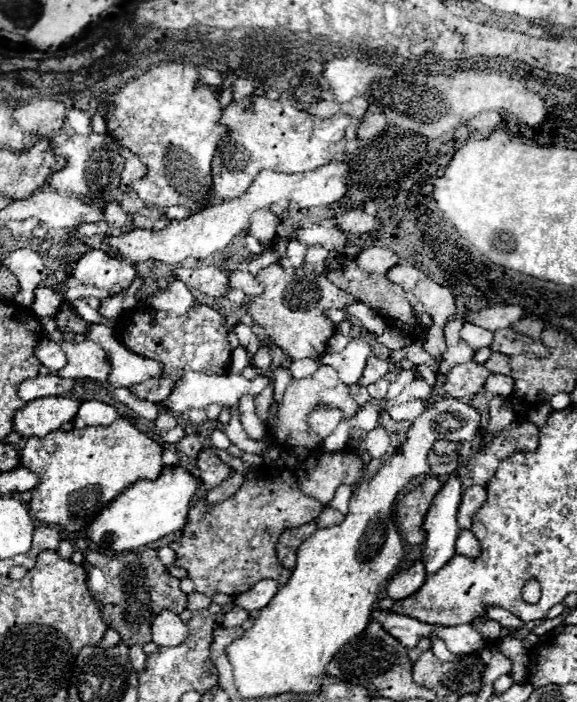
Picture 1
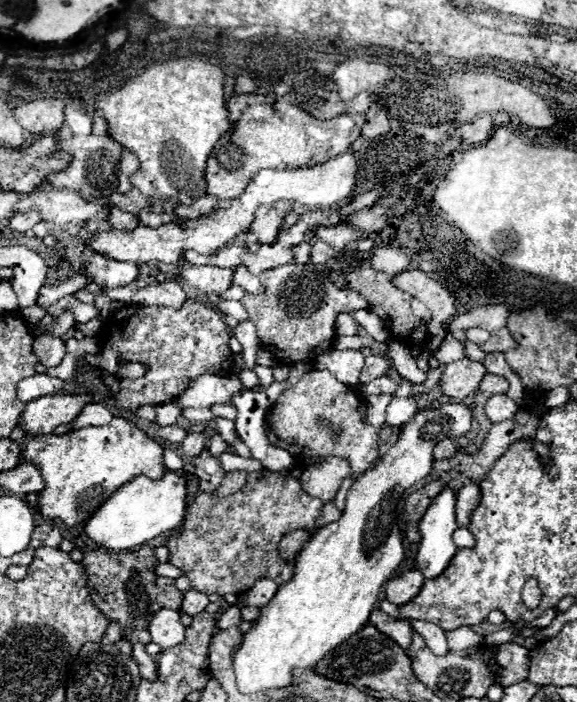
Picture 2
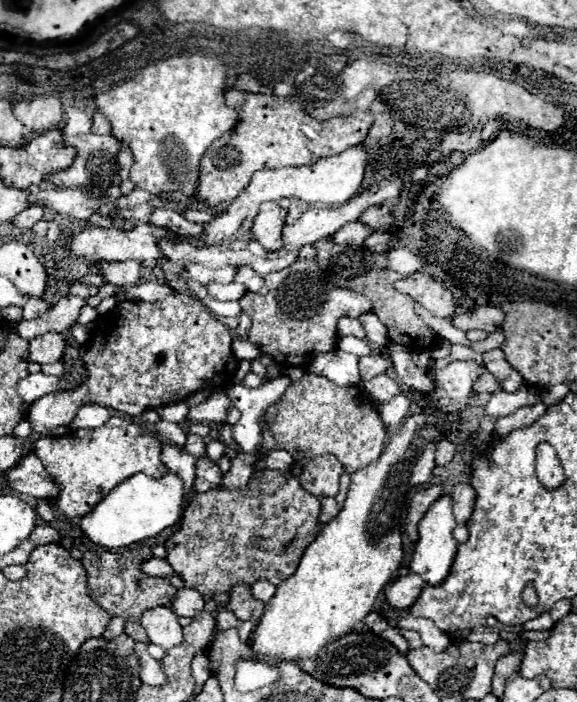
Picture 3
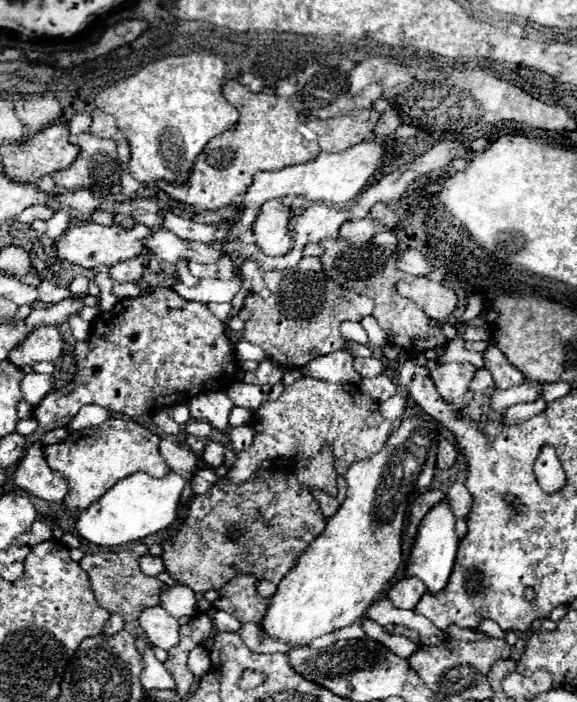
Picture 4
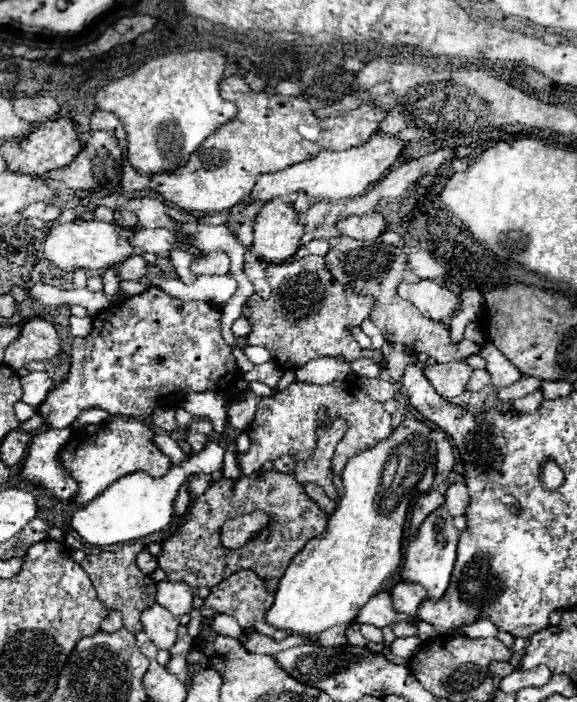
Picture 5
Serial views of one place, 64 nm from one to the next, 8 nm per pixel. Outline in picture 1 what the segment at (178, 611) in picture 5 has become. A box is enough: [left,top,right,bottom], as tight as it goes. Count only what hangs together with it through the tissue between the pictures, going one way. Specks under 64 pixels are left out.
[188,592,210,612]

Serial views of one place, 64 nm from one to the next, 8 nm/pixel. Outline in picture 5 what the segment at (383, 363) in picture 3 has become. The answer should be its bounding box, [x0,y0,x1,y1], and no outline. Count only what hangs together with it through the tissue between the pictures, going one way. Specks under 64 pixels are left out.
[350,358,382,378]

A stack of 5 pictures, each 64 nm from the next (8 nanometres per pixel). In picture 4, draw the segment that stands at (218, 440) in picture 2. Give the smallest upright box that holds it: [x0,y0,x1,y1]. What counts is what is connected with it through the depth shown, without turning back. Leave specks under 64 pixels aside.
[200,442,224,466]

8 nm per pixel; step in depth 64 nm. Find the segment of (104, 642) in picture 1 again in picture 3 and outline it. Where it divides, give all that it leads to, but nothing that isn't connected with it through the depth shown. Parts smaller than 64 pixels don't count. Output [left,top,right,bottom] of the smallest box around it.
[102,618,124,640]

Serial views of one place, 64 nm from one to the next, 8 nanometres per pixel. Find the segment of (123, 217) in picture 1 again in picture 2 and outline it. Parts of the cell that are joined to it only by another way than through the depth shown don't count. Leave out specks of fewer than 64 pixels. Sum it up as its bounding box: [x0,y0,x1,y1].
[108,206,138,230]

